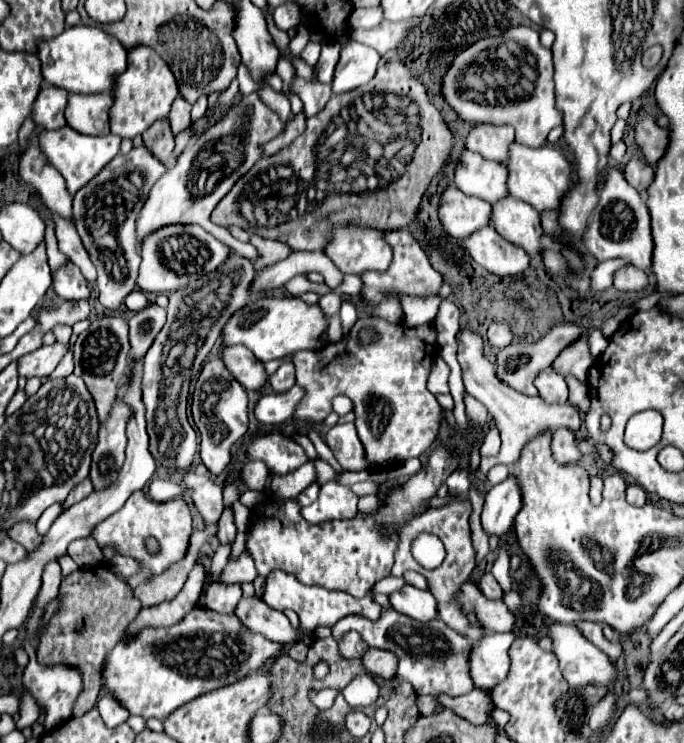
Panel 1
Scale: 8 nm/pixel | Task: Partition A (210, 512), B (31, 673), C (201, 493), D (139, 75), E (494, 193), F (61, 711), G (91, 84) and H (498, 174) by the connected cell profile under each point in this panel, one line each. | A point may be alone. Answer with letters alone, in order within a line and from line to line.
A C
B F
D
E H
G

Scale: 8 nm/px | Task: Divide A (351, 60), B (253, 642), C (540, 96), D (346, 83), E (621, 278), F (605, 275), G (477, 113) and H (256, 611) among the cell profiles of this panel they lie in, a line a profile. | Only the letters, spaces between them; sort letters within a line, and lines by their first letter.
A D
B
C G
E
F
H

